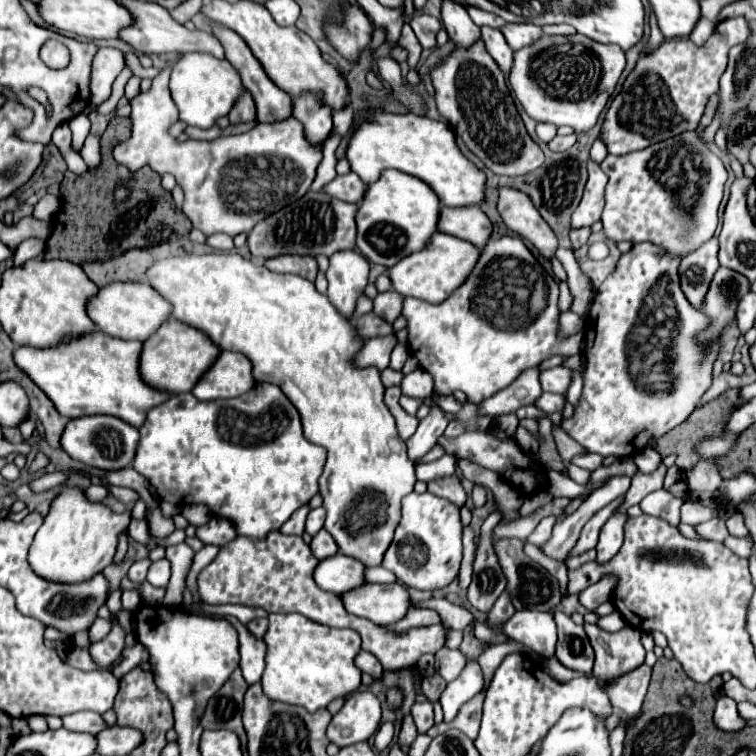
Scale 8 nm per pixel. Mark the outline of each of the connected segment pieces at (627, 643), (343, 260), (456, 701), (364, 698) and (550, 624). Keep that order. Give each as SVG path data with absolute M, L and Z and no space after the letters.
M584 623L586 635L594 647L594 675L602 683L612 683L618 677L634 671L644 663L644 647L640 643L640 631L636 627L622 627L620 631L604 631L598 625Z
M338 251L330 257L328 299L352 319L354 303L368 283L368 261L358 251Z
M468 661L462 673L452 683L448 683L448 687L440 697L440 705L444 709L444 721L450 723L458 715L460 707L468 703L478 691L482 691L482 687L484 687L484 677L480 665L476 661Z
M354 691L328 725L328 739L338 747L368 741L380 727L380 701L370 691Z
M516 611L512 619L504 625L504 633L532 651L542 653L544 657L554 655L556 645L556 623L550 613L542 611Z

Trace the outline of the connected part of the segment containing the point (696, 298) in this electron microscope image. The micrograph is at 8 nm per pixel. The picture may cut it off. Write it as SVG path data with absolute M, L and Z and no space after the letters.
M714 235L710 241L706 241L702 247L690 251L682 259L680 267L680 281L682 281L682 291L686 293L688 301L700 309L702 299L708 291L708 285L712 281L712 275L718 269L718 237Z

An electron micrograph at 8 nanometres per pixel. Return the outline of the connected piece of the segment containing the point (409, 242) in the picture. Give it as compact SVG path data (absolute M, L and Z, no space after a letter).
M386 169L376 183L368 185L366 195L360 203L360 211L356 213L356 245L368 261L390 269L404 257L428 247L430 237L438 233L438 215L438 195L434 195L434 191L430 191L430 187L422 179L396 169Z

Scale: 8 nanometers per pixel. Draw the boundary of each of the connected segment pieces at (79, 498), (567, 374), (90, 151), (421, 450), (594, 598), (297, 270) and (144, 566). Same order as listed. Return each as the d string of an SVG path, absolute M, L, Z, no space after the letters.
M64 485L50 505L50 511L38 529L30 547L30 567L44 579L62 583L86 581L112 563L118 537L128 527L130 515L118 515L104 503L92 503L80 487Z
M568 367L548 369L548 371L540 373L540 383L542 383L542 391L564 395L572 383L572 371Z
M88 137L86 143L84 143L84 147L82 147L82 151L80 151L80 155L82 155L82 159L86 161L88 169L94 171L94 169L98 167L98 163L100 163L100 145L98 145L98 137Z
M432 409L430 415L420 421L416 433L406 441L410 461L418 463L418 459L422 459L436 445L444 429L446 429L446 423L438 423L438 409Z
M604 575L598 583L590 585L588 589L584 589L580 593L580 603L588 611L594 611L600 603L604 603L604 601L610 599L610 591L614 591L614 583L616 583L616 579L612 575Z
M278 255L274 259L266 259L264 265L270 271L294 273L308 281L314 281L316 273L318 273L318 265L316 265L314 257L310 257L310 255Z
M138 559L138 561L134 561L132 567L130 567L130 571L128 571L128 577L130 577L132 581L136 581L136 583L138 583L138 581L144 581L150 565L152 565L150 559Z

